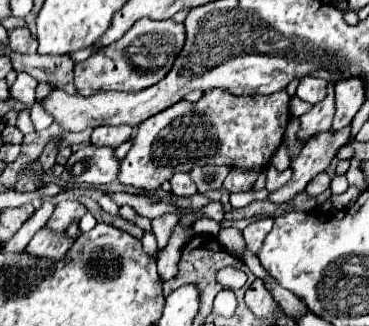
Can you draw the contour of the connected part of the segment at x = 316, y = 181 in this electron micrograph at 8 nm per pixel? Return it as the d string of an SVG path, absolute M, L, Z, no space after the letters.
M319 173L319 177L311 179L311 185L307 185L305 191L307 191L309 197L317 197L329 187L329 183L331 183L331 177L327 173Z

